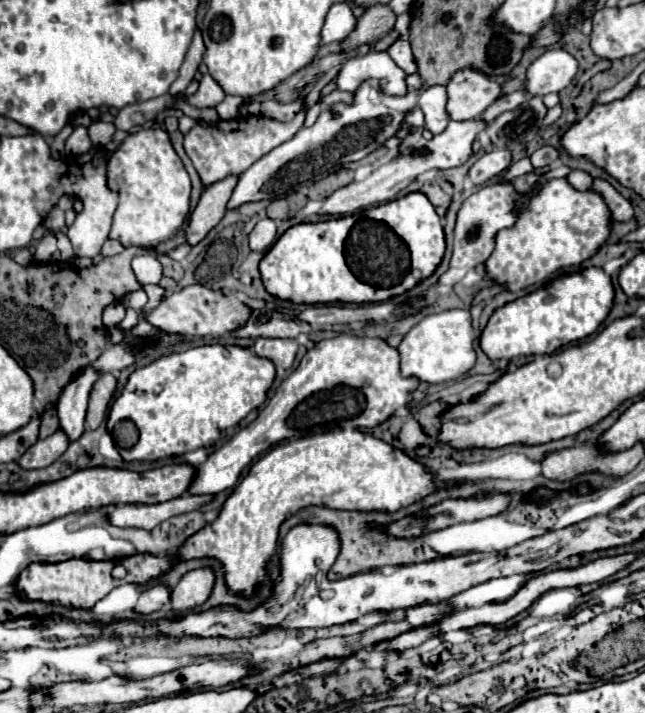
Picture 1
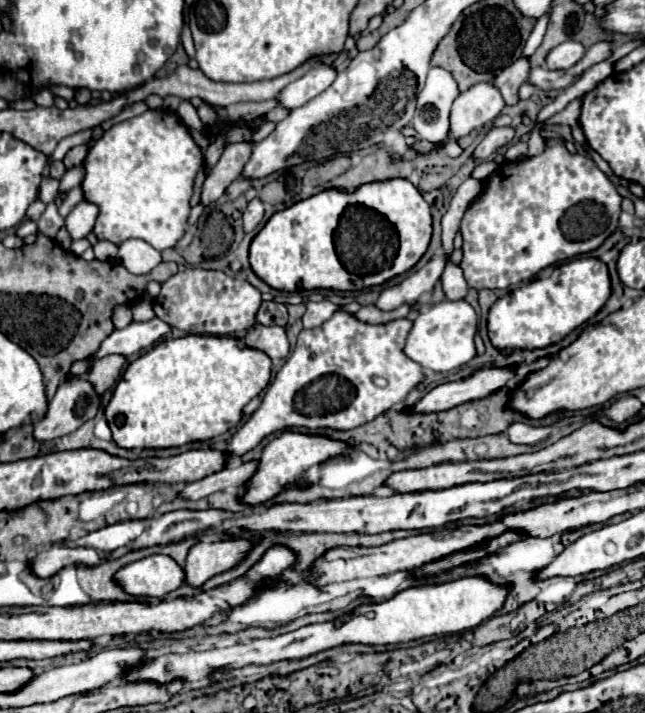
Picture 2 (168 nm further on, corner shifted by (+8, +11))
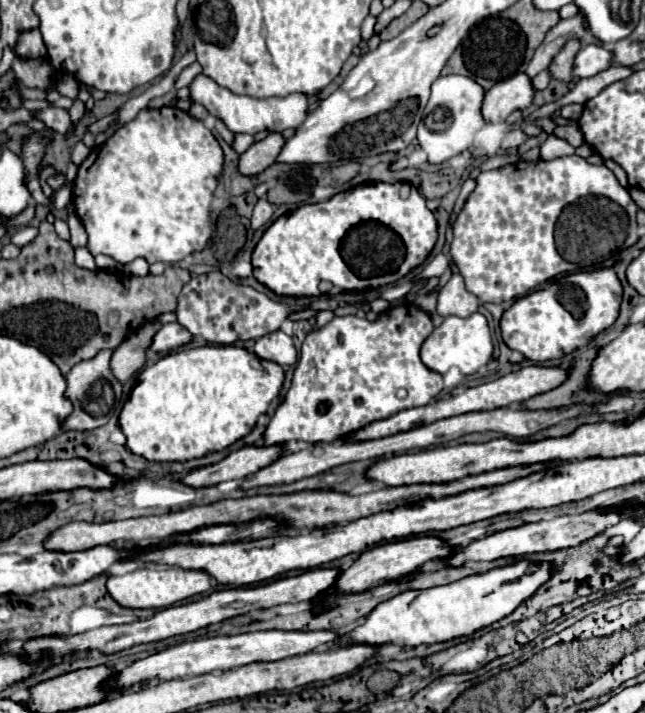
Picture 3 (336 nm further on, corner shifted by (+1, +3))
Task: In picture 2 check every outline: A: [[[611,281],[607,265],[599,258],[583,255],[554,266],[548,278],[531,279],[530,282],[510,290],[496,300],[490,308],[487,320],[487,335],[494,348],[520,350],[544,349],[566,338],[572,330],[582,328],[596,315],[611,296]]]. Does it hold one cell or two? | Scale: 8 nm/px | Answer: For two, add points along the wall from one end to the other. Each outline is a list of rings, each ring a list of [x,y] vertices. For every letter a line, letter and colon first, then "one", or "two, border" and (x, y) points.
A: one

